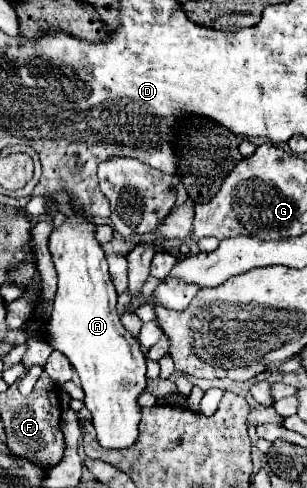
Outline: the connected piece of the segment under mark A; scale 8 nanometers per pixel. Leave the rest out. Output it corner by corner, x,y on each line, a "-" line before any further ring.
76,212
74,218
68,218
66,224
54,228
54,232
50,234
50,252
58,270
58,292
54,298
52,322
48,324
44,336
52,344
52,348
68,356
68,360
76,368
86,392
84,404
92,412
98,442
106,448
128,448
128,444
134,444
134,440
138,438
140,408
136,400
146,388
146,358
140,350
138,340
120,324
120,316
116,312
116,292
108,276
106,256
98,240
94,238
94,222

